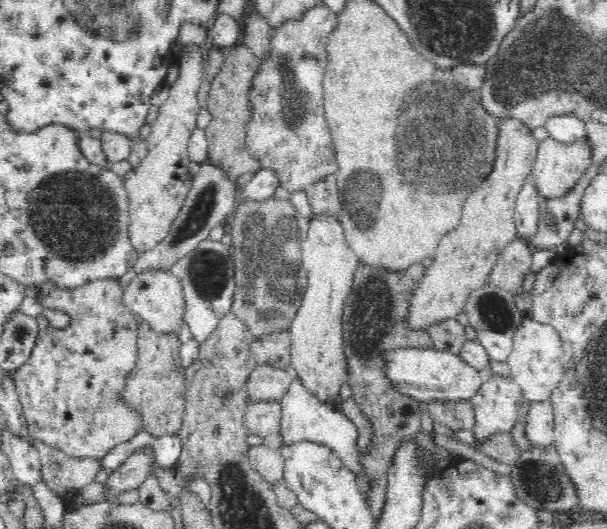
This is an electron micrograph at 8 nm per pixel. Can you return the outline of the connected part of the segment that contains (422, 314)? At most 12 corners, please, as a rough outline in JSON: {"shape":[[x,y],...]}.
{"shape":[[497,118],[492,169],[410,296],[410,326],[465,309],[517,237],[539,141]]}

